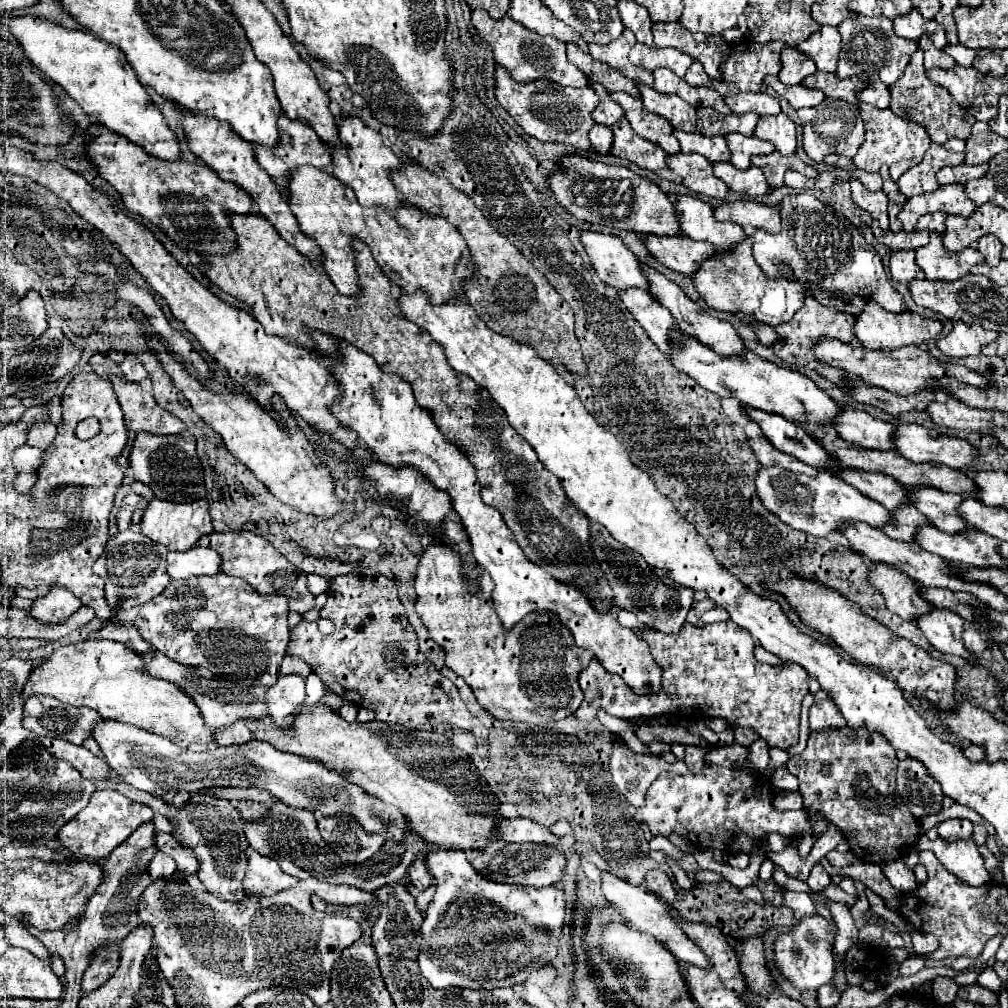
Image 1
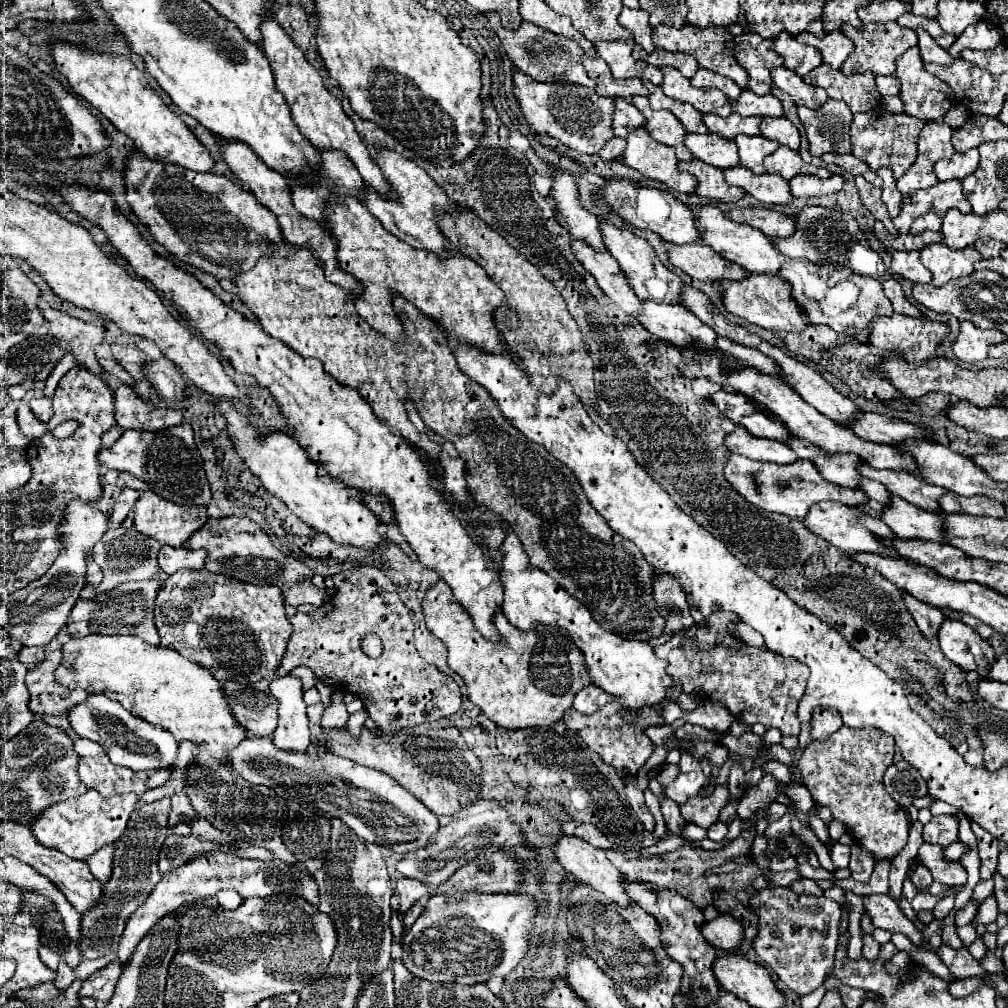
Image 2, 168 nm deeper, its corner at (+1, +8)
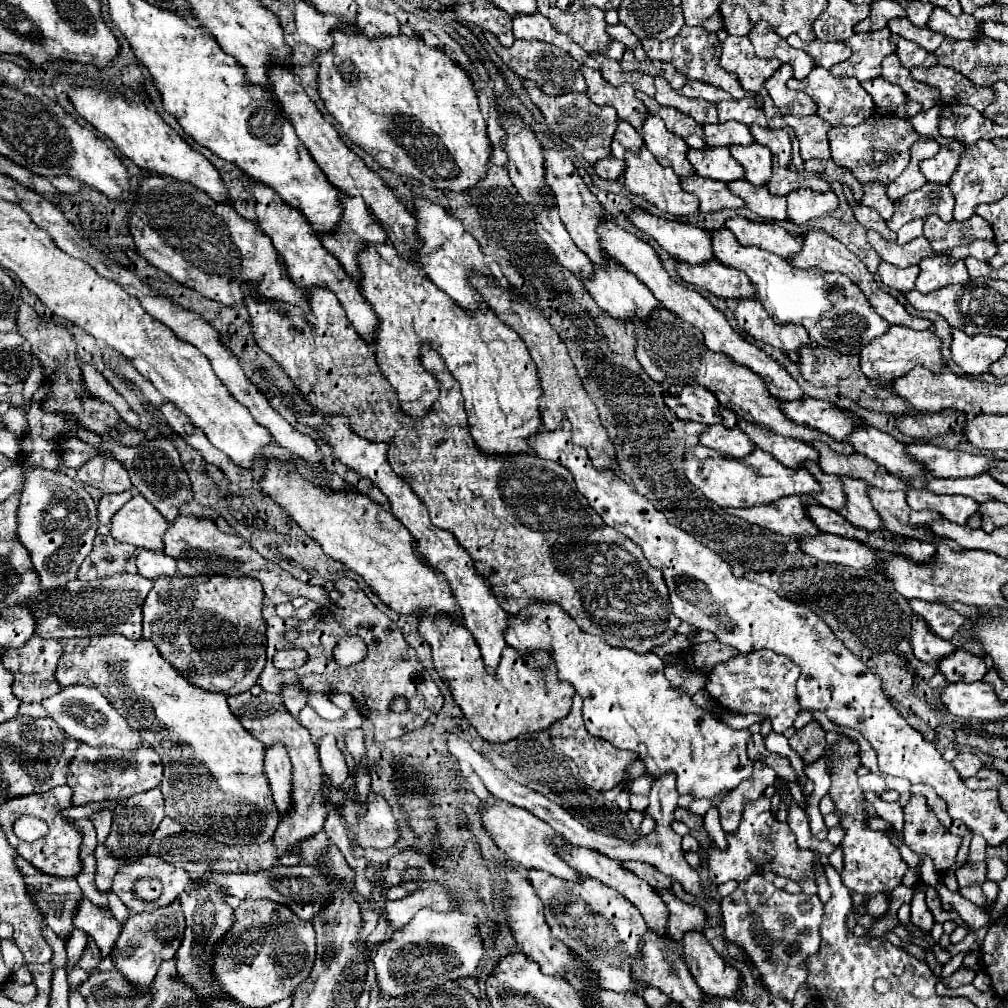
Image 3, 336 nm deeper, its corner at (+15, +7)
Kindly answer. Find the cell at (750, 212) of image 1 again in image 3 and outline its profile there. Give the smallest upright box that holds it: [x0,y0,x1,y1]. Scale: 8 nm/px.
[726,217,802,259]

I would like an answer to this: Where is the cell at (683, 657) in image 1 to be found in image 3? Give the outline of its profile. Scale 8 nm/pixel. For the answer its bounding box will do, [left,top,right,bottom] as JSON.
[706,649,800,733]

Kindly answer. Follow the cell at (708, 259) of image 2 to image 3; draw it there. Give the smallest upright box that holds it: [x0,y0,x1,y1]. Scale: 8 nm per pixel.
[676,259,754,299]

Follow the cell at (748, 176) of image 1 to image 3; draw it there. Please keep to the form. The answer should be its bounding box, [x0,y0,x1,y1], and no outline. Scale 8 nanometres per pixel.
[728,179,788,219]

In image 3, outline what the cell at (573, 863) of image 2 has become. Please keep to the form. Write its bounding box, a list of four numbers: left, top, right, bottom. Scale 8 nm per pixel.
[482,801,582,881]

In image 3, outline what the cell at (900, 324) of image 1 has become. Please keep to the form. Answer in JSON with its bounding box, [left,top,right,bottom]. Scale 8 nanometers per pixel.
[860,325,942,385]

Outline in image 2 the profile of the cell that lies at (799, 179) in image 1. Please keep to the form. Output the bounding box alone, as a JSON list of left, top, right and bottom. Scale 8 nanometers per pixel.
[790,176,844,198]

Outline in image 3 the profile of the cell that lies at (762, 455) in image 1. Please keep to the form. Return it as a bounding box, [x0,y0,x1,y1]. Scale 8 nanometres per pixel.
[700,425,756,459]

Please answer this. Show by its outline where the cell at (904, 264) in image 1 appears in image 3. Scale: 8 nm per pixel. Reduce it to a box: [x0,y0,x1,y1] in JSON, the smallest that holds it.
[878,261,920,293]

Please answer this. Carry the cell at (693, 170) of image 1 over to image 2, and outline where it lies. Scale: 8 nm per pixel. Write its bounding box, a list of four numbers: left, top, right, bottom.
[678,160,746,202]

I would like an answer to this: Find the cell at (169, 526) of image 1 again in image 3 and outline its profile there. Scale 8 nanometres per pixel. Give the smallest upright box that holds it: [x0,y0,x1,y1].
[110,495,170,551]

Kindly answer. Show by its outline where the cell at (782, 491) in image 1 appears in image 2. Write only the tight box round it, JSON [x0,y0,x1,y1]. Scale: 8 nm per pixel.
[724,454,866,520]

